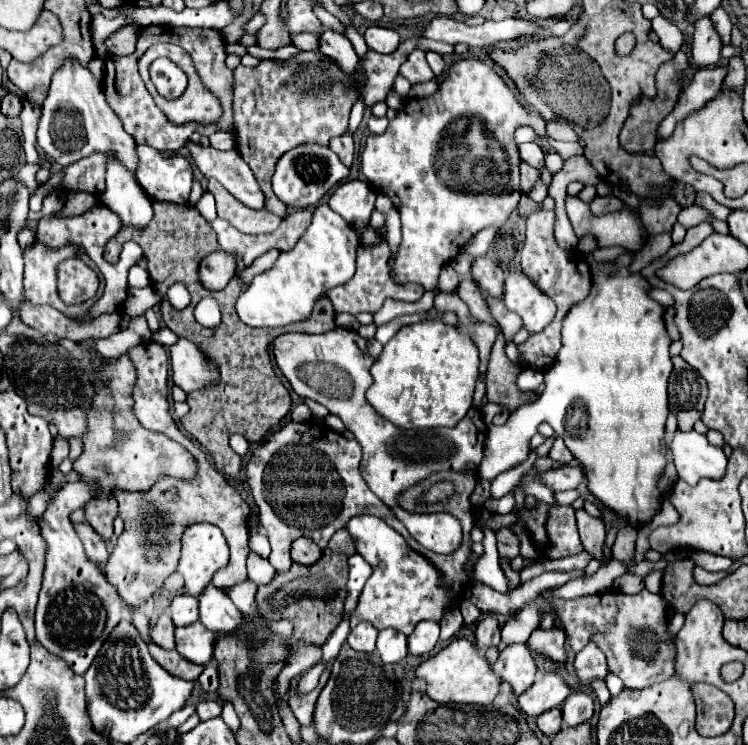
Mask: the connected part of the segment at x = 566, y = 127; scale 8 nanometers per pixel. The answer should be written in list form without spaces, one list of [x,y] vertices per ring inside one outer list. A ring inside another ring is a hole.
[[[553,120],[546,122],[547,134],[555,140],[578,142],[577,134],[571,129],[571,126],[564,120]]]

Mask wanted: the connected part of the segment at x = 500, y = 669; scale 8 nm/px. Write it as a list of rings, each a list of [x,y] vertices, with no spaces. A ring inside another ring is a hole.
[[[512,644],[500,652],[500,658],[492,666],[494,674],[512,686],[512,692],[518,696],[528,690],[534,682],[536,662],[530,656],[526,644]]]

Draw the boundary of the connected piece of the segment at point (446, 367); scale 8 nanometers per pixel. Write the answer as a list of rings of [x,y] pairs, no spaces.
[[[418,322],[406,324],[384,346],[382,354],[372,366],[372,386],[366,392],[366,400],[376,408],[380,416],[400,428],[440,428],[454,426],[464,418],[472,406],[472,394],[478,380],[478,352],[468,336],[460,336],[454,326],[444,322]]]

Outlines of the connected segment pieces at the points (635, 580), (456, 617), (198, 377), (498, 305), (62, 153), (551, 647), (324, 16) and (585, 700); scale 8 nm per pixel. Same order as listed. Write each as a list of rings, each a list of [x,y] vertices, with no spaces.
[[[624,574],[624,576],[614,580],[614,588],[624,592],[624,594],[636,594],[644,588],[644,580],[640,576],[634,576],[634,574]]]
[[[454,608],[452,612],[448,612],[446,618],[440,622],[440,626],[442,626],[440,640],[448,640],[448,638],[452,638],[452,636],[462,628],[462,624],[464,624],[464,618],[462,618],[462,614],[460,614],[458,608]]]
[[[178,338],[178,342],[168,348],[168,352],[172,364],[172,380],[184,392],[198,390],[218,380],[218,376],[212,376],[214,372],[208,366],[204,354],[190,340]]]
[[[488,296],[488,298],[486,298],[486,304],[488,304],[488,308],[490,308],[492,318],[494,318],[494,320],[498,322],[498,326],[502,328],[502,334],[504,334],[504,338],[506,338],[506,344],[510,344],[512,338],[514,338],[514,334],[522,328],[520,316],[516,316],[514,312],[510,312],[510,310],[504,306],[502,298],[492,298],[492,296]]]
[[[68,62],[60,72],[56,72],[56,76],[52,76],[50,92],[42,104],[38,124],[38,146],[62,168],[94,152],[102,152],[116,158],[128,172],[136,174],[138,170],[136,142],[128,132],[124,132],[122,120],[108,106],[100,80],[76,62]]]
[[[554,626],[552,630],[534,630],[526,644],[534,654],[540,654],[540,656],[564,666],[568,662],[564,640],[566,640],[564,630]]]
[[[315,6],[314,13],[325,28],[344,34],[345,30],[342,23],[323,7],[320,8],[319,6]]]
[[[584,692],[570,694],[562,704],[562,722],[566,726],[578,726],[582,722],[588,722],[594,714],[594,702]]]

